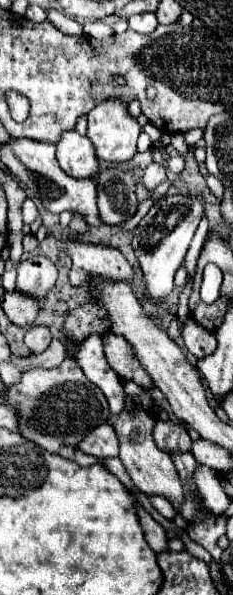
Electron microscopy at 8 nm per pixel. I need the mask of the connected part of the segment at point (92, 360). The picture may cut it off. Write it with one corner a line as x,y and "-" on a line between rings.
92,334
88,340
80,344
80,348
74,352
74,360
86,374
90,382
94,382
104,396
108,398
110,412
116,414
124,410
124,396
122,396
122,380
116,372
112,372
104,348
102,348
102,334

